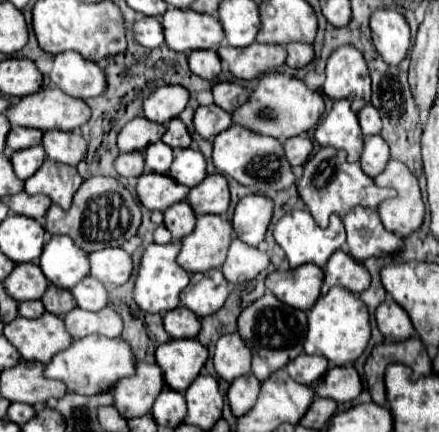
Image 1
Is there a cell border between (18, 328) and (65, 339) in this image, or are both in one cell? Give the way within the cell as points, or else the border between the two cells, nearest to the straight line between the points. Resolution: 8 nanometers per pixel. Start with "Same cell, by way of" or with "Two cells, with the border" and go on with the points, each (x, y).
Same cell, by way of (63, 339)

